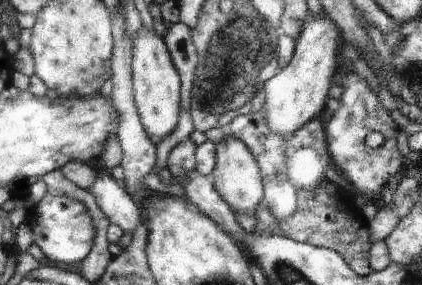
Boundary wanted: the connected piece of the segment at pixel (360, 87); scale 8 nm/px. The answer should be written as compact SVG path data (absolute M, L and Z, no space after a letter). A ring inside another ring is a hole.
M356 72L347 73L342 84L344 92L339 99L340 107L325 127L332 166L360 193L378 196L388 178L402 168L404 156L396 145L400 128L394 123L391 113L378 101L377 95L369 89L366 81ZM376 131L384 136L384 144L372 148L363 142L363 138Z

